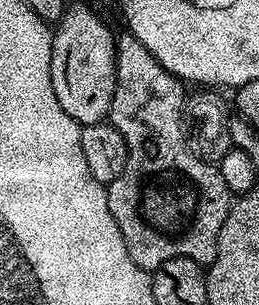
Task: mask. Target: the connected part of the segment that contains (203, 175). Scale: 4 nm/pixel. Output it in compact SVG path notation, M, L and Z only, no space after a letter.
M119 31L116 43L118 81L108 120L125 136L128 158L122 176L113 180L106 189L108 210L112 210L112 218L116 218L116 226L120 226L124 246L128 246L128 254L136 266L153 270L168 262L168 258L181 256L208 266L216 258L220 230L224 226L224 218L230 212L232 194L228 186L224 186L218 165L200 159L188 143L188 132L184 127L184 105L188 92L182 89L185 88L183 81L164 70L148 46L144 46L144 42L140 42L130 31Z

